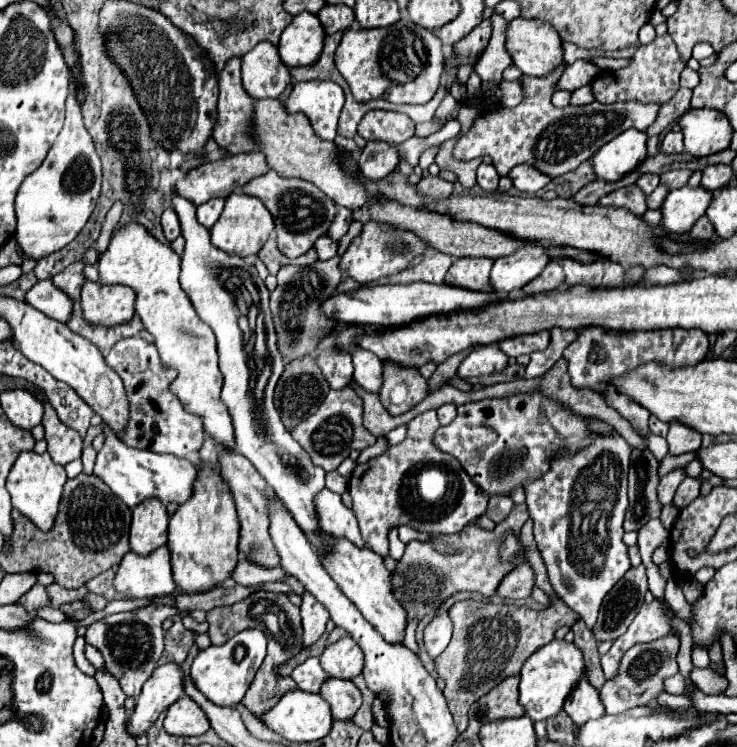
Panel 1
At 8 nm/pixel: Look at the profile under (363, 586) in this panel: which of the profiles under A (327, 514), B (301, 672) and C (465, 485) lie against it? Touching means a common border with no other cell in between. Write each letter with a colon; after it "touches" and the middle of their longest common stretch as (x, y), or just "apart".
A: touches (342, 537)
B: apart
C: touches (374, 551)

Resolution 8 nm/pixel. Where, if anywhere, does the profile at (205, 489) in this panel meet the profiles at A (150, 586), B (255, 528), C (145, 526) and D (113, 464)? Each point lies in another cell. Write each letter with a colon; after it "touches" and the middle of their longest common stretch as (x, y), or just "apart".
A: touches (171, 567)
B: touches (236, 510)
C: touches (167, 531)
D: touches (193, 487)

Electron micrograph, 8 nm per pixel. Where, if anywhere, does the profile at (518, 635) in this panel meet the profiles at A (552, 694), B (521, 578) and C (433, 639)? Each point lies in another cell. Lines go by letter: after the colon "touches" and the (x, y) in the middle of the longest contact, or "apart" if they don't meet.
A: touches (531, 654)
B: touches (533, 571)
C: touches (450, 638)

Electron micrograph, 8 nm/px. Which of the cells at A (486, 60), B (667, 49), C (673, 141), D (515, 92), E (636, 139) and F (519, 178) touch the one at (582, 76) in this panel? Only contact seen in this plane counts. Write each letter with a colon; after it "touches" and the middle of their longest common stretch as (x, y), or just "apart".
A: apart
B: touches (594, 76)
C: apart
D: apart
E: apart
F: apart

